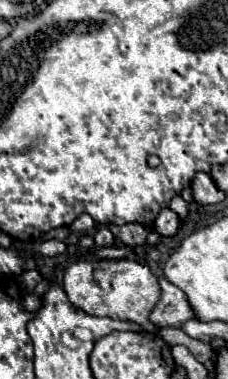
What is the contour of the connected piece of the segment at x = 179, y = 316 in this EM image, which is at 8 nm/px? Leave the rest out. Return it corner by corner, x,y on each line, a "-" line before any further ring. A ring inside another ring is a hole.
159,279
159,285
161,297
153,307
149,321
155,323
159,329
165,327
181,329
181,325
193,317
193,311
189,311
189,303
185,301
185,293
165,279

